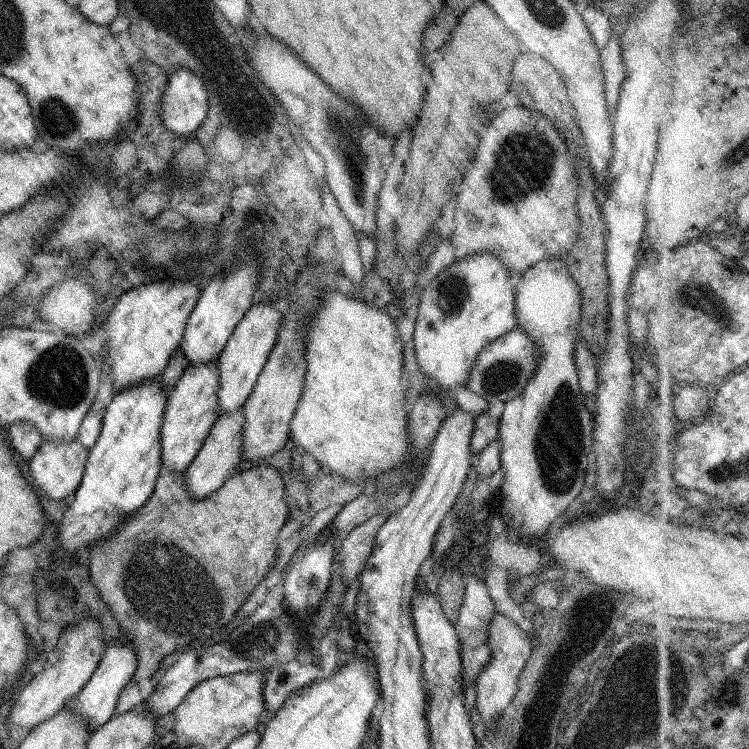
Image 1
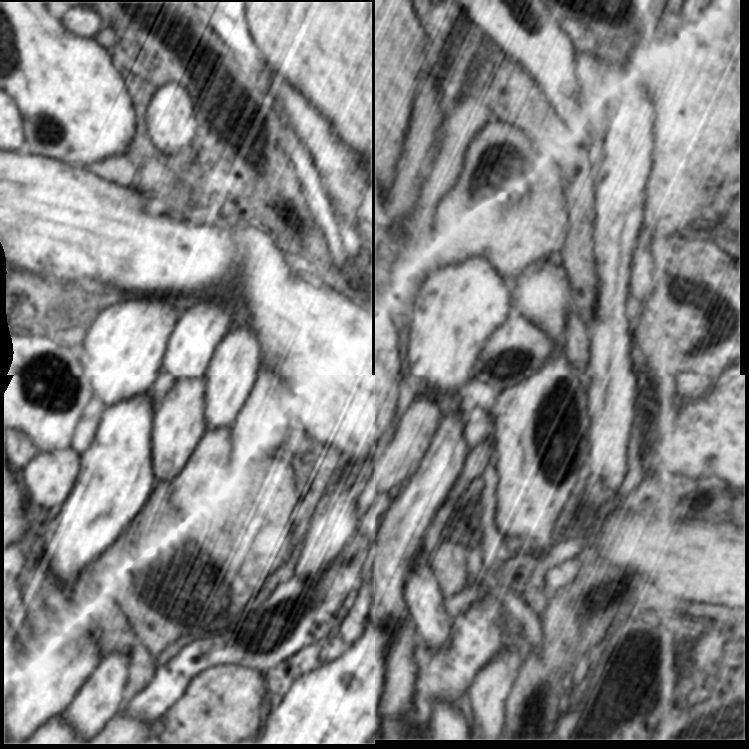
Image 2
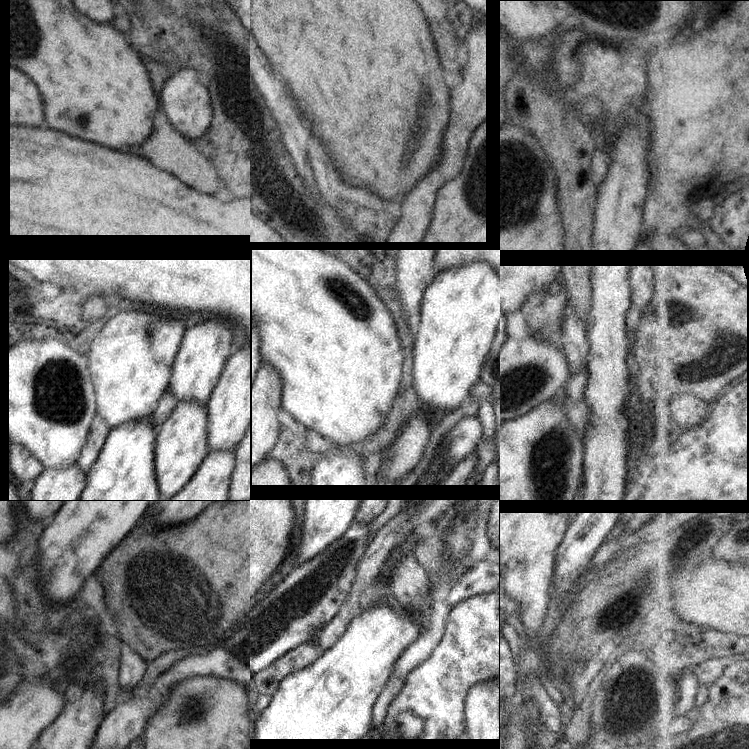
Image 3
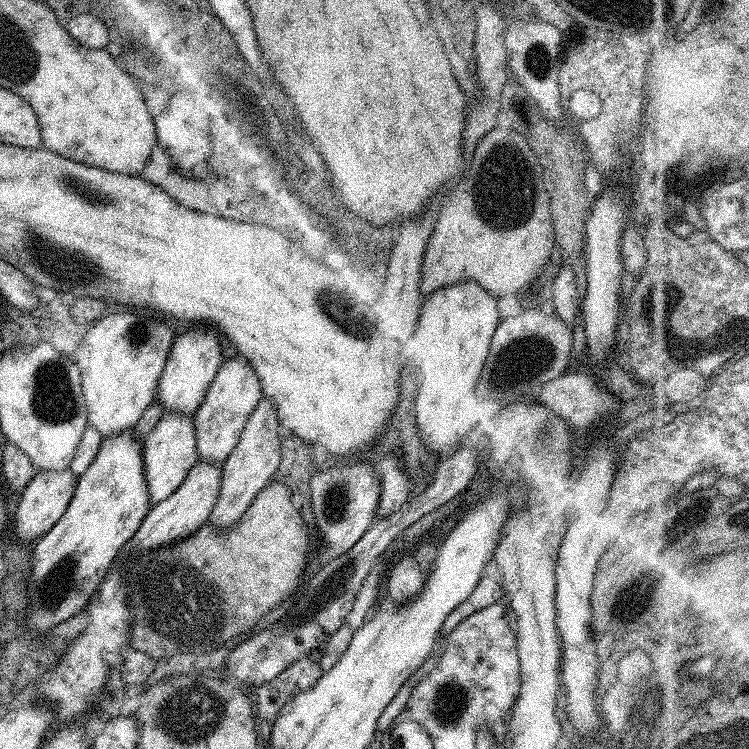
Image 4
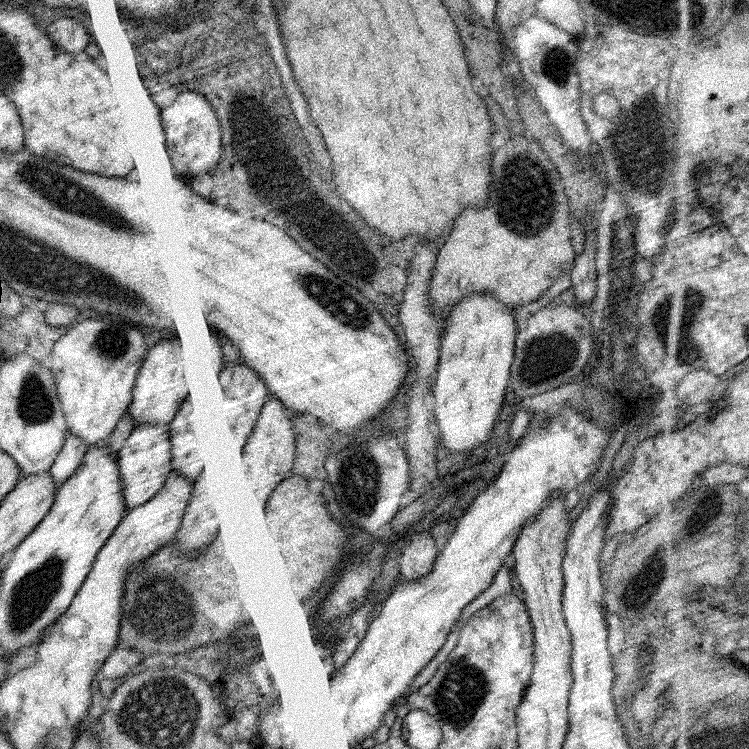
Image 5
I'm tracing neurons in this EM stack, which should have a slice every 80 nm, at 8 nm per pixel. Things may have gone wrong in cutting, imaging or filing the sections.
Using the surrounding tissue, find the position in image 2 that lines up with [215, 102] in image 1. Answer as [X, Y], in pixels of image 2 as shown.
[206, 109]

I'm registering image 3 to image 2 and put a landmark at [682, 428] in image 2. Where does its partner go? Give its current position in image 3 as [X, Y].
[678, 459]

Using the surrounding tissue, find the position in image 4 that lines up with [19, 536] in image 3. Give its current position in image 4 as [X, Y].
[24, 540]

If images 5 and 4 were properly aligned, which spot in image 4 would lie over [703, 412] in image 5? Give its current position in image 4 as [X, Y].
[695, 408]

